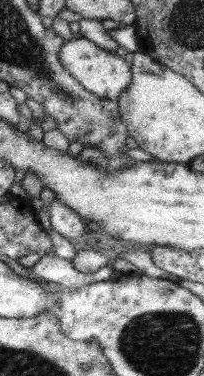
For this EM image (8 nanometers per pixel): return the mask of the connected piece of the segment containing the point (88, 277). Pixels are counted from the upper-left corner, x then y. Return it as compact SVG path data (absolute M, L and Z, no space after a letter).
M58 255L42 256L30 268L30 272L44 279L54 282L59 286L68 289L84 288L98 281L108 281L118 275L113 266L106 265L99 268L96 272L80 272L74 268L72 261L58 257Z

